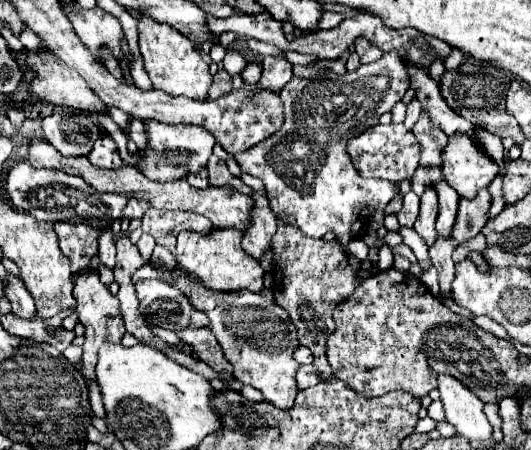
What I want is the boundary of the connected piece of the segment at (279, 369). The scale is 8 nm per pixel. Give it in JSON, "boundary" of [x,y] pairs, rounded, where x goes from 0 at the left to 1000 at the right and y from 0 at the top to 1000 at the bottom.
{"boundary":[[[296,596],[296,604],[311,613],[330,613],[333,622],[326,627],[326,636],[348,649],[371,689],[394,702],[394,733],[412,756],[424,796],[439,809],[443,840],[454,853],[484,862],[495,876],[495,893],[507,893],[522,907],[548,907],[563,871],[556,844],[563,809],[552,800],[552,782],[563,769],[563,756],[559,729],[548,716],[544,698],[529,689],[514,671],[514,662],[495,658],[492,649],[450,649],[446,658],[443,649],[401,649],[379,627],[356,622],[345,600],[315,604],[307,596]]]}

